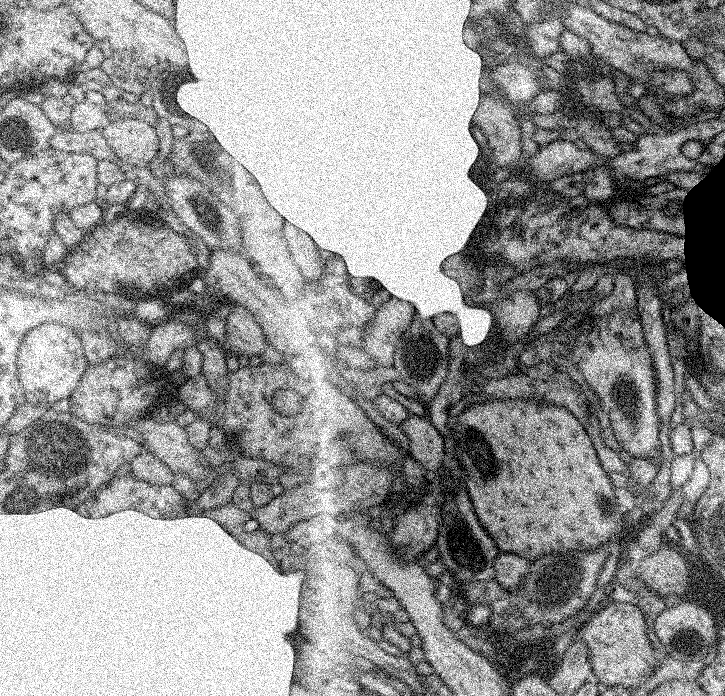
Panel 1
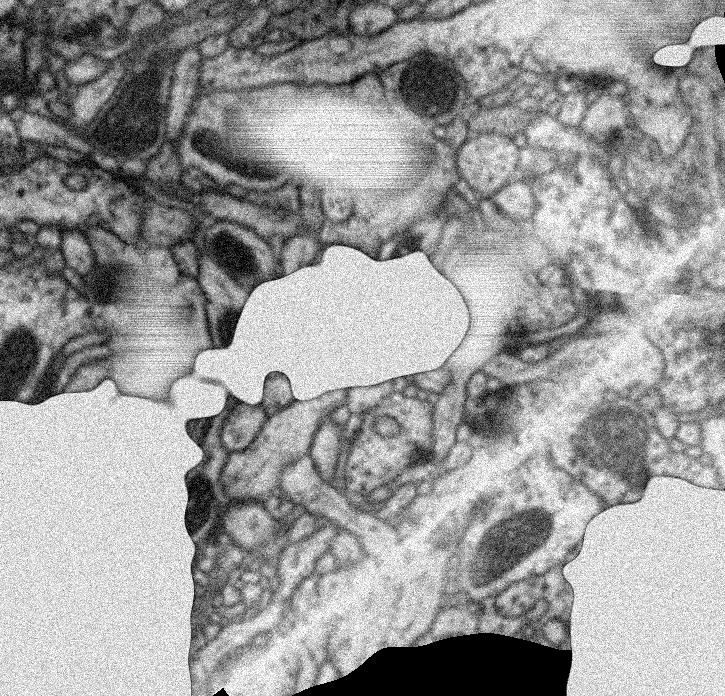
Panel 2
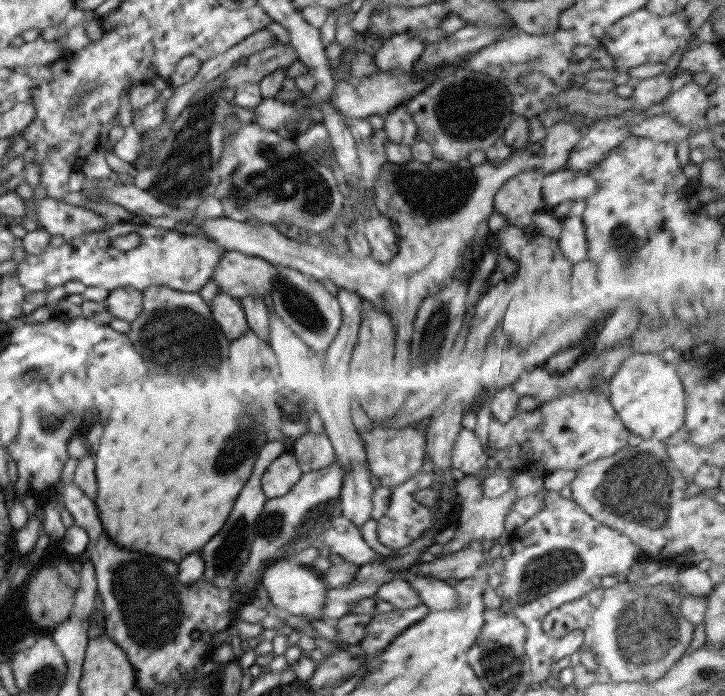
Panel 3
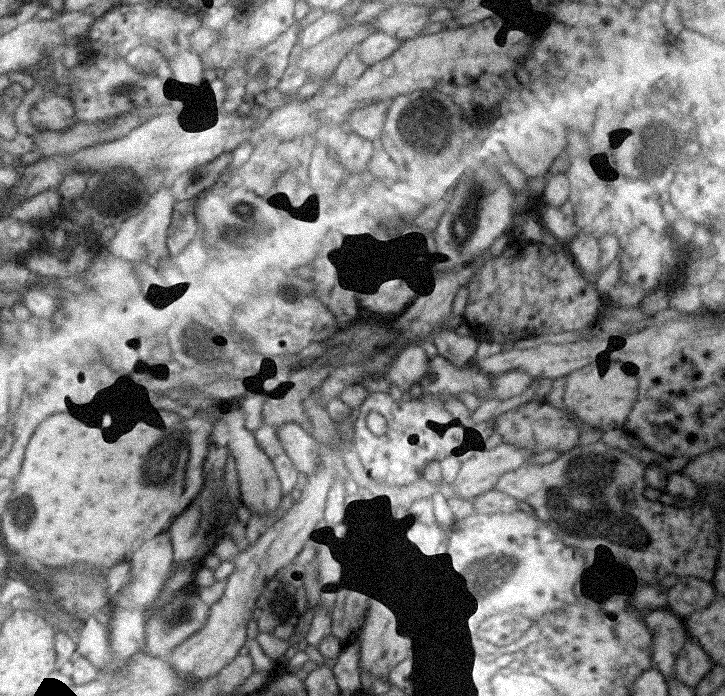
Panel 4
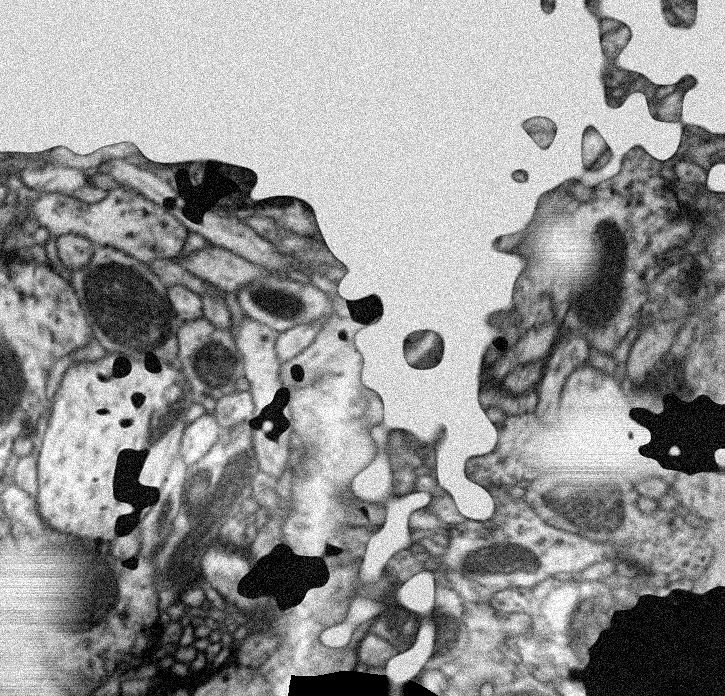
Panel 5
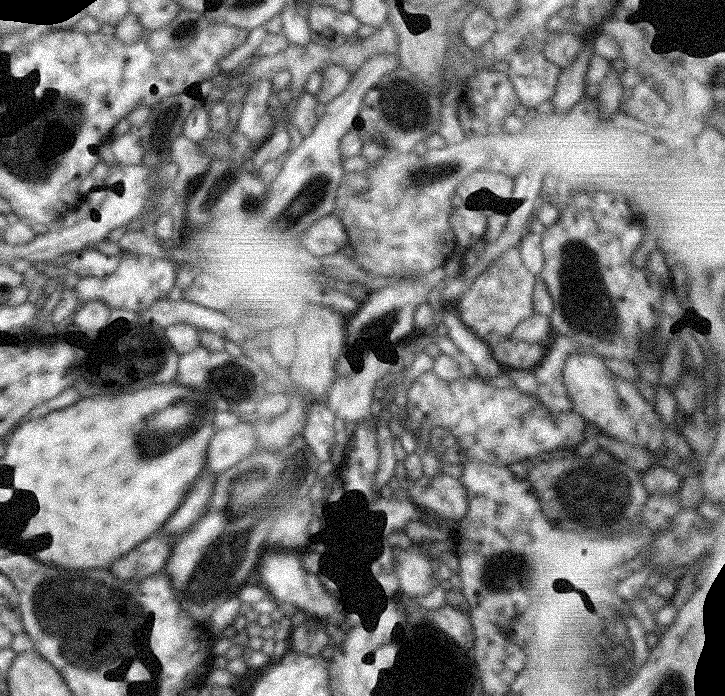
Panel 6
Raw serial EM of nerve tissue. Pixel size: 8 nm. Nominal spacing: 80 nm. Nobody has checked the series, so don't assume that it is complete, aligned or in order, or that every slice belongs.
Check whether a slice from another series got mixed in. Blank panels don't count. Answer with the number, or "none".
none

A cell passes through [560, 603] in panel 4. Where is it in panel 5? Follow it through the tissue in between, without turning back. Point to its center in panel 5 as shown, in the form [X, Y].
[510, 546]

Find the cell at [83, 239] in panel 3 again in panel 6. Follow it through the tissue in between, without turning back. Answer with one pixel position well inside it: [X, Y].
[140, 282]

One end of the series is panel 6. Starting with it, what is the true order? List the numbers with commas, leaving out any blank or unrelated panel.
6, 5, 3, 2, 1, 4

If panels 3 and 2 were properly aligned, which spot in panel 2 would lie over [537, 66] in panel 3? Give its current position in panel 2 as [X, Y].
[486, 38]

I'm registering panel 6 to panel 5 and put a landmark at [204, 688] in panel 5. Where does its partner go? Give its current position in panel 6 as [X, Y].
[265, 683]

